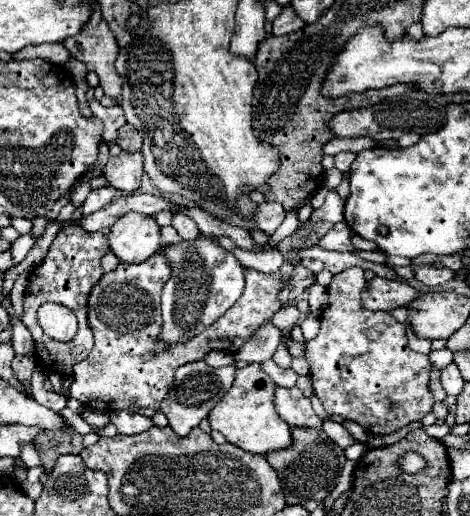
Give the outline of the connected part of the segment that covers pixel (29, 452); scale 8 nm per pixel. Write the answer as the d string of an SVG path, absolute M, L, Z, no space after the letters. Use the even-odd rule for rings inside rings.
M28 443L28 444L24 444L24 446L22 446L22 450L21 450L21 453L20 453L20 458L21 458L22 462L24 462L24 464L25 464L25 466L26 466L27 468L40 466L40 467L43 468L43 470L44 470L45 473L46 473L46 472L49 472L49 473L50 473L51 470L49 470L49 469L47 469L47 468L44 468L44 467L42 466L42 463L40 462L40 458L39 458L39 456L38 456L38 452L36 452L36 449L35 449L34 447L30 447L30 446L33 446L33 444L32 444L32 443Z

